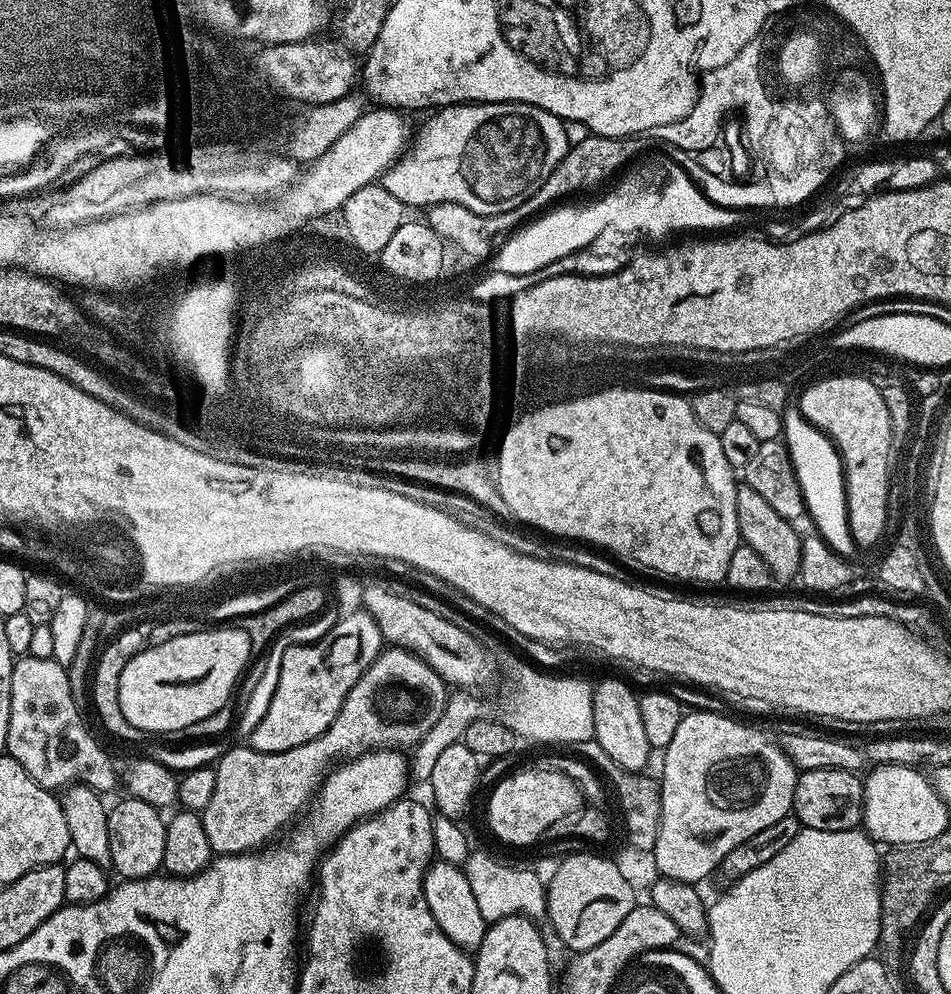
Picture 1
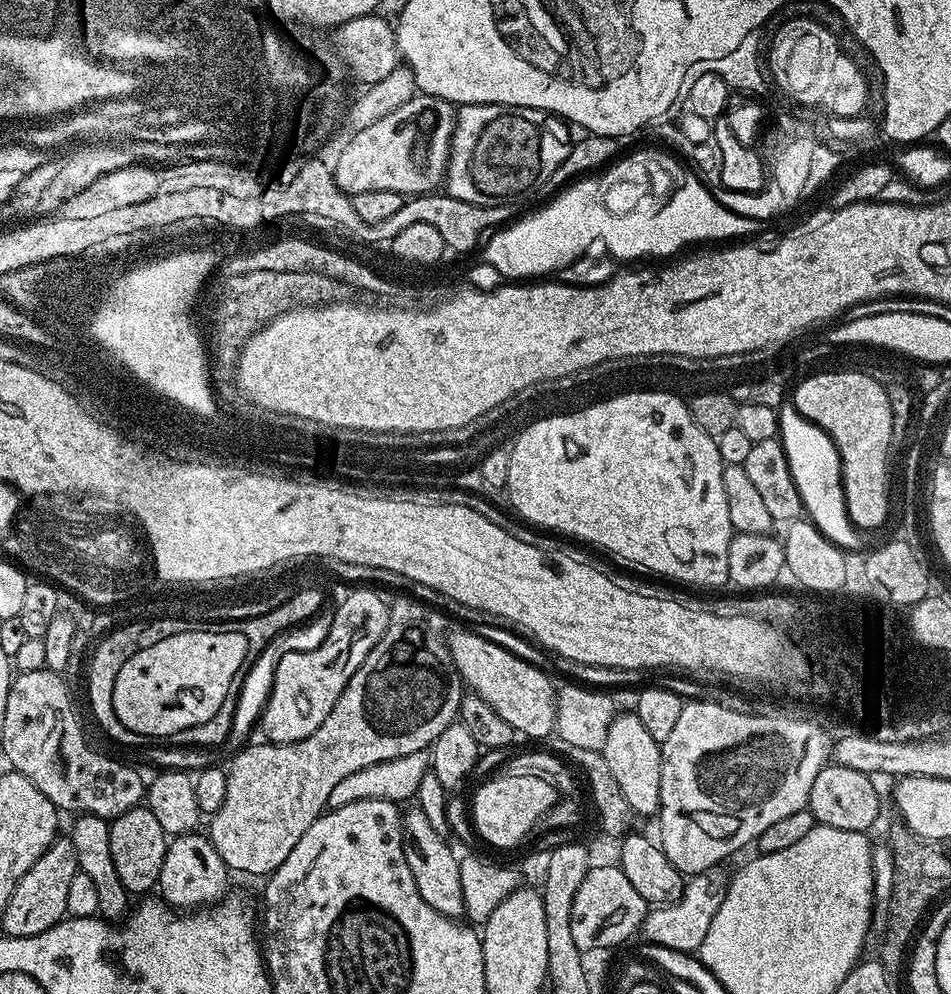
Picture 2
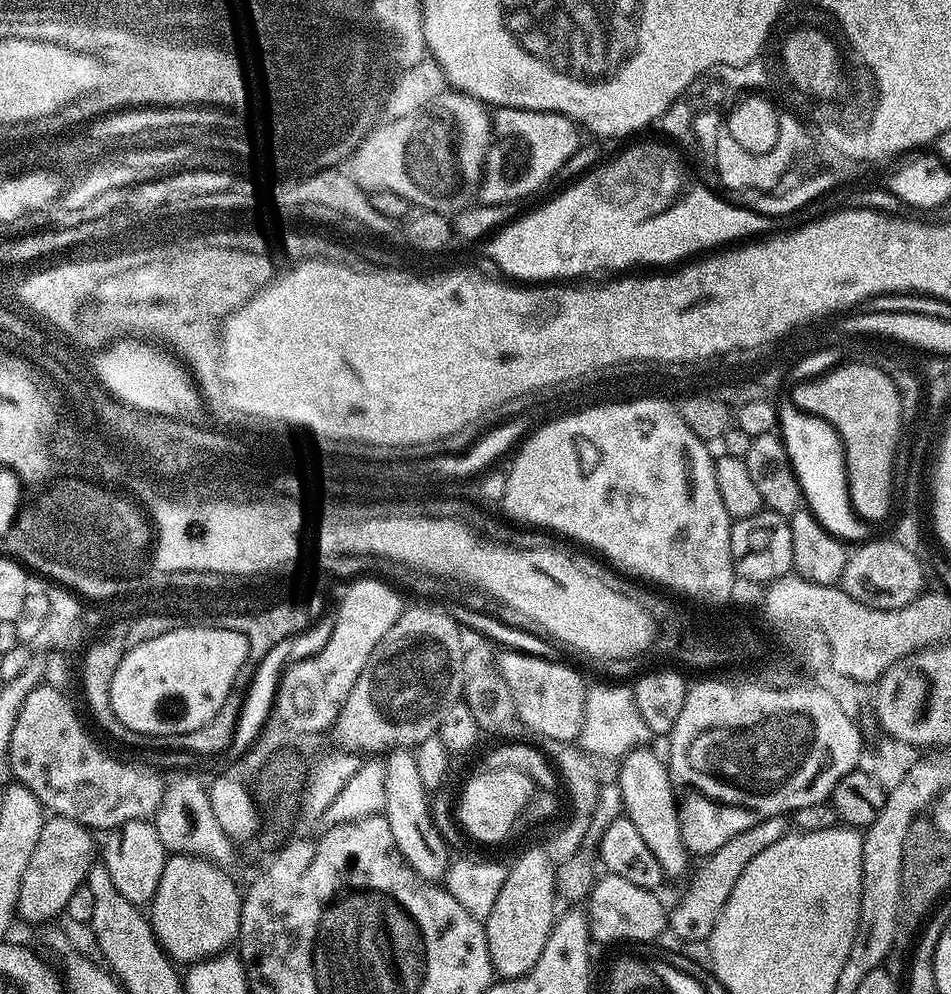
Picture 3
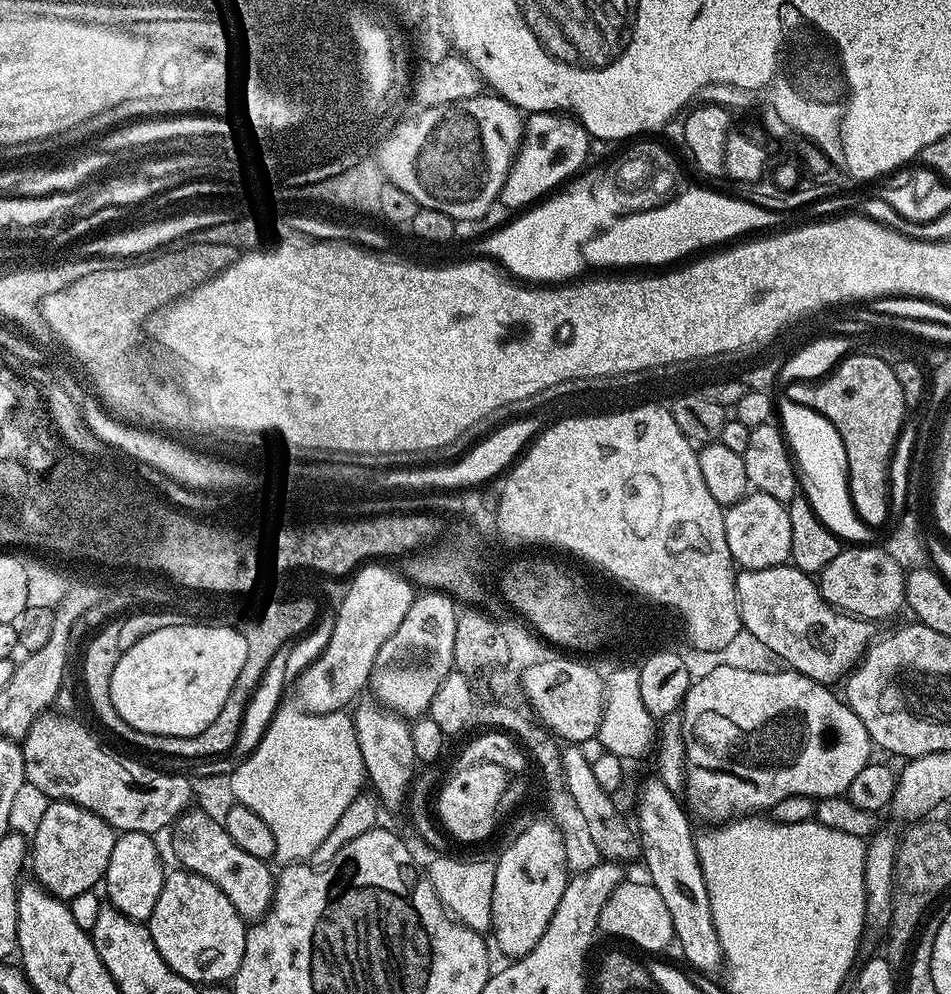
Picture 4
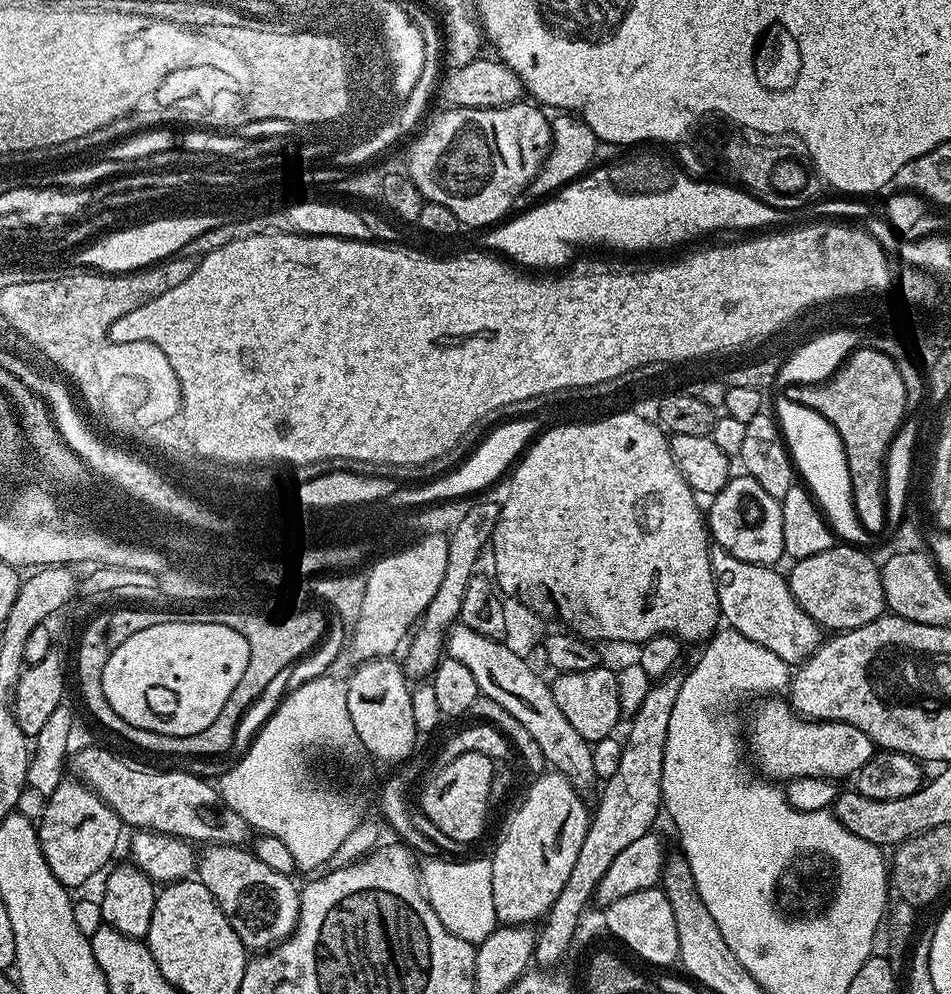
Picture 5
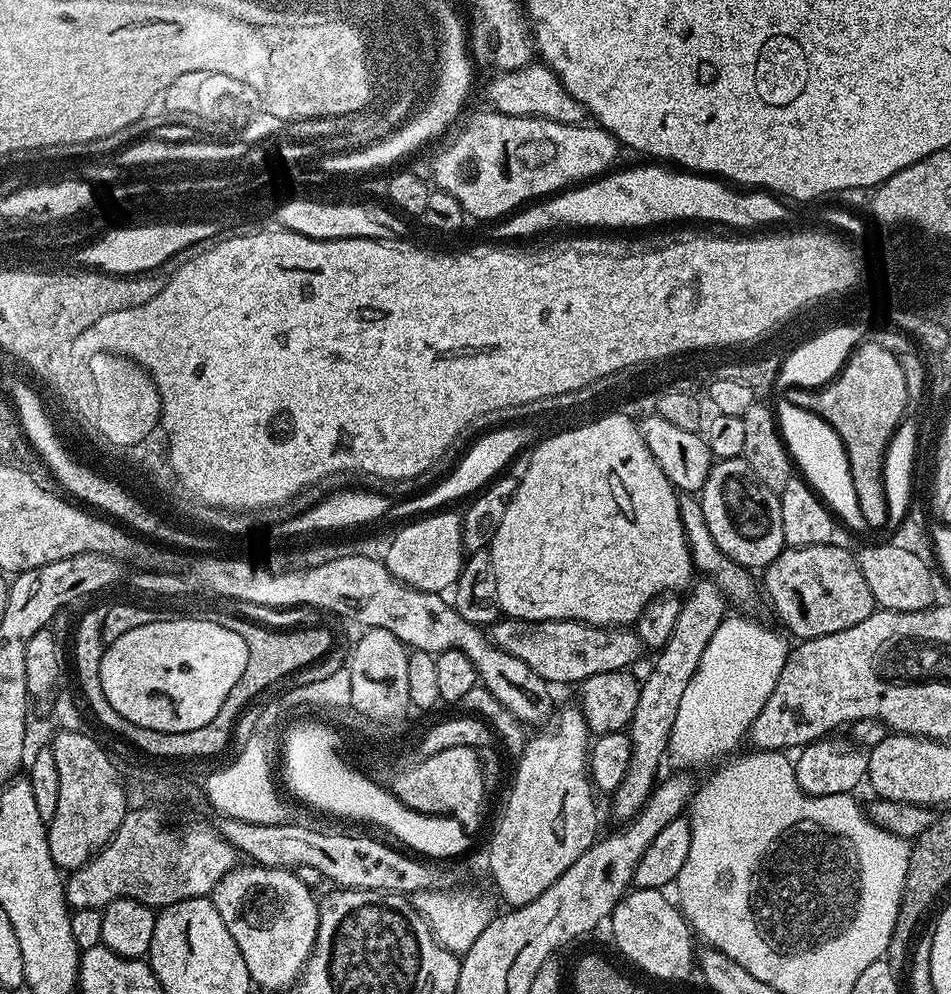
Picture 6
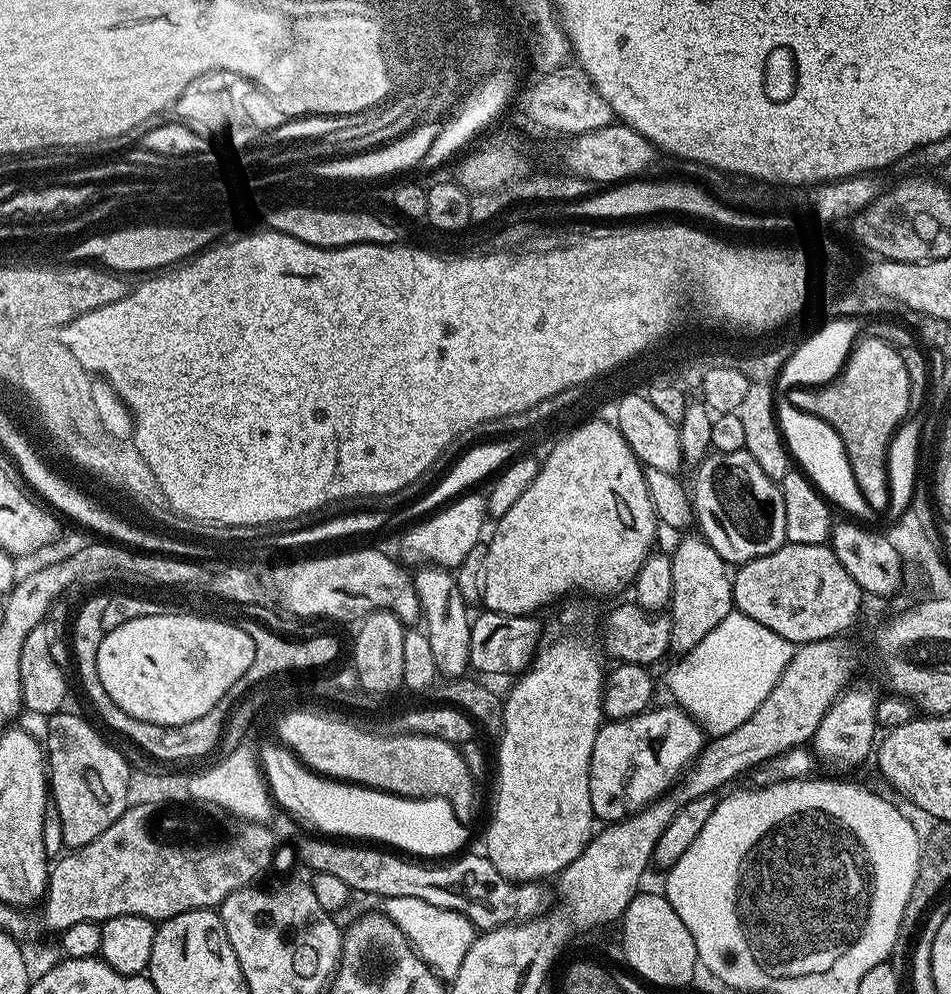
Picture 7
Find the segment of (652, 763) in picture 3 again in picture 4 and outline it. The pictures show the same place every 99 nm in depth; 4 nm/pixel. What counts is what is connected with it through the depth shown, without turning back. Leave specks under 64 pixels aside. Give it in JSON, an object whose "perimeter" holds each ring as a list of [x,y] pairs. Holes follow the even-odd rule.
{"perimeter":[[[652,778],[641,786],[635,823],[638,825],[642,864],[648,867],[647,879],[656,887],[658,894],[662,894],[666,910],[670,910],[675,943],[680,943],[685,958],[693,964],[692,968],[697,973],[712,974],[716,967],[724,964],[724,951],[718,942],[718,930],[714,930],[710,894],[706,890],[706,878],[698,858],[696,836],[692,832],[693,821],[685,805],[680,805],[676,799],[677,793],[671,792],[659,778]]]}

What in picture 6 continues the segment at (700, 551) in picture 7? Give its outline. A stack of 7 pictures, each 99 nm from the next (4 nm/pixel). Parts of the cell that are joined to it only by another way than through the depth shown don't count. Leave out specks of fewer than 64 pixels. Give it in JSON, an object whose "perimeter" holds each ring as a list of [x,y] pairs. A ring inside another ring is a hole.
{"perimeter":[[[707,578],[697,579],[683,597],[678,622],[674,622],[674,634],[670,634],[670,642],[666,642],[666,646],[655,653],[656,665],[649,670],[648,677],[643,677],[638,707],[626,729],[626,735],[632,742],[630,762],[626,766],[622,782],[618,782],[616,789],[610,793],[612,812],[620,822],[627,822],[639,814],[658,783],[660,763],[668,756],[670,734],[674,730],[674,718],[678,718],[682,694],[686,691],[686,686],[690,686],[690,678],[694,678],[698,662],[702,662],[702,654],[706,654],[706,646],[710,646],[710,638],[714,638],[714,630],[718,630],[718,626],[726,618],[724,608],[726,609],[726,601],[720,587]]]}

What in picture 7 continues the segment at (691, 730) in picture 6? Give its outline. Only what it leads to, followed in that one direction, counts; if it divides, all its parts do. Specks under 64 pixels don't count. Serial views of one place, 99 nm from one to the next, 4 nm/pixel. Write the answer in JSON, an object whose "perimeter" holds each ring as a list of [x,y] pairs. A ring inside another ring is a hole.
{"perimeter":[[[733,610],[718,622],[718,626],[714,626],[714,630],[710,630],[710,634],[706,634],[706,638],[702,638],[702,642],[698,642],[698,646],[694,646],[694,650],[677,659],[680,661],[668,676],[668,688],[676,699],[673,701],[694,717],[709,737],[725,736],[730,730],[742,726],[742,722],[746,722],[746,718],[766,702],[766,694],[770,694],[778,678],[782,678],[782,670],[786,670],[793,651],[794,645],[782,638],[782,634],[774,634],[774,630],[762,626],[762,622],[754,622],[754,618]]]}

